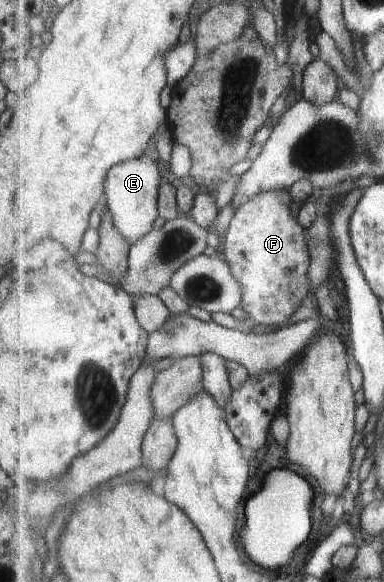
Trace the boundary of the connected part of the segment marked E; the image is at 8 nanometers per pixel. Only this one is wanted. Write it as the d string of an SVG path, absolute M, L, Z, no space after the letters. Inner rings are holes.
M144 155L137 160L115 165L108 176L108 188L106 189L106 200L108 210L115 216L115 224L127 240L133 245L143 240L155 228L155 220L159 218L160 211L160 188L161 172L156 160Z

